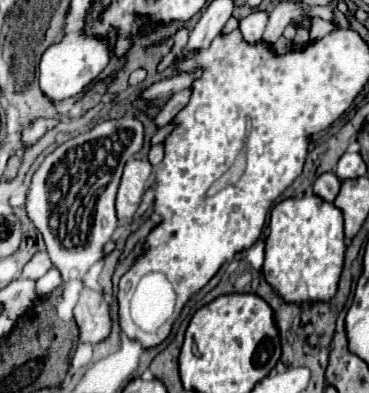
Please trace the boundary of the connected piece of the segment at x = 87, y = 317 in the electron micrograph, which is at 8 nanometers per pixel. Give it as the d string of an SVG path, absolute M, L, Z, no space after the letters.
M85 287L73 309L83 343L99 343L111 331L109 305L99 291Z

